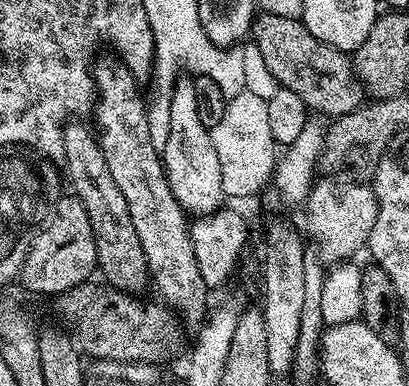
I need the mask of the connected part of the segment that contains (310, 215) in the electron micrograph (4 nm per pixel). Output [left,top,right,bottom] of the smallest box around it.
[304,178,377,266]

